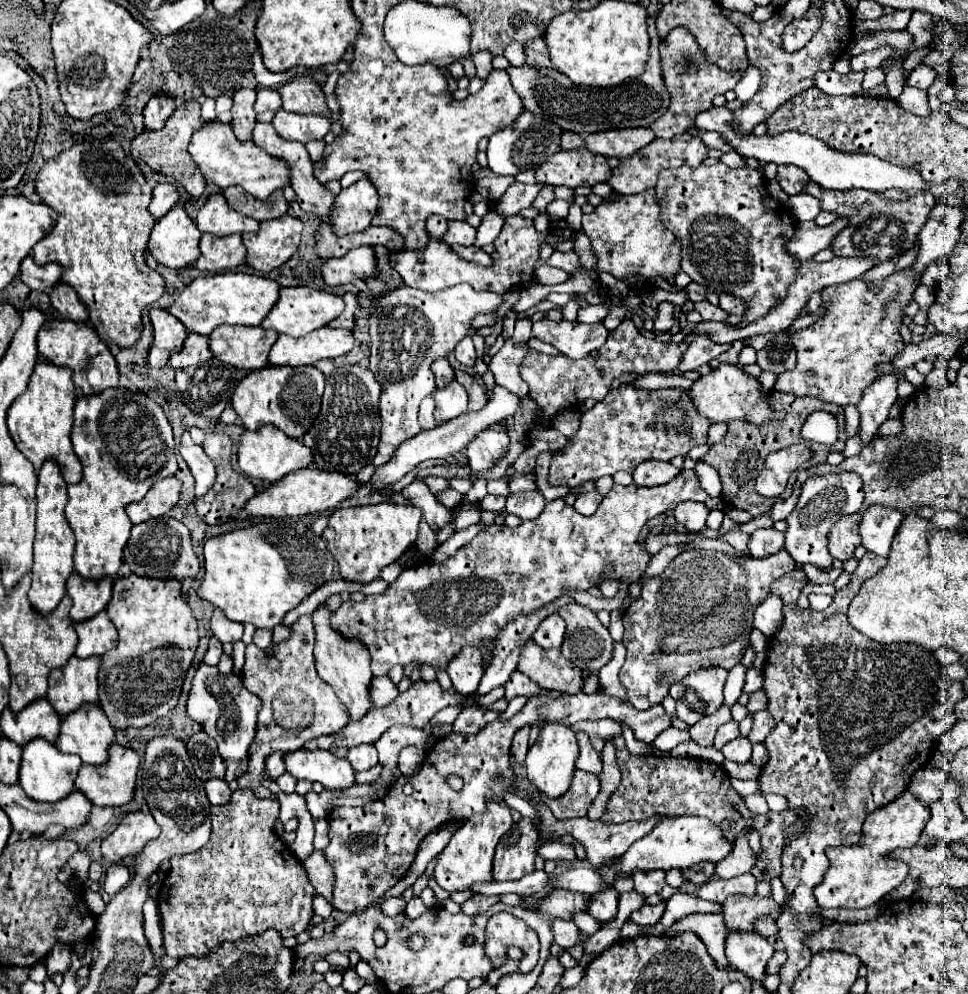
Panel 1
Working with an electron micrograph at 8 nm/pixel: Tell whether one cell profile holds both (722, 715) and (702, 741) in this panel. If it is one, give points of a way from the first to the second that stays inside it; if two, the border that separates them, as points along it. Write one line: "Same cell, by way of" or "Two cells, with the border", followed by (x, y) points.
Same cell, by way of (711, 731)

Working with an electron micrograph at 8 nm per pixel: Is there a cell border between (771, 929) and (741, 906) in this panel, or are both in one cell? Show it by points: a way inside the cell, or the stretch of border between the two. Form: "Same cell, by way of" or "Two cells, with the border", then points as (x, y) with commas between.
Two cells, with the border (752, 931), (753, 923), (755, 922), (755, 919), (758, 919), (759, 917), (769, 916), (772, 917), (772, 920), (776, 921)

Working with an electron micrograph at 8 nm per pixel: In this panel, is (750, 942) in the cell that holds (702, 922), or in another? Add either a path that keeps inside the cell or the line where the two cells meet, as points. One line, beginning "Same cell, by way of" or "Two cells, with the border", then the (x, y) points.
Two cells, with the border (728, 932), (728, 937), (726, 938), (725, 953), (727, 963), (729, 964), (730, 969)

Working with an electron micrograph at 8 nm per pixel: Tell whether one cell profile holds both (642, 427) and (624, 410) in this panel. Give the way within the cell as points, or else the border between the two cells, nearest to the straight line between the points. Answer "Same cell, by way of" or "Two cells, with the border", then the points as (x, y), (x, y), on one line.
Same cell, by way of (632, 417)

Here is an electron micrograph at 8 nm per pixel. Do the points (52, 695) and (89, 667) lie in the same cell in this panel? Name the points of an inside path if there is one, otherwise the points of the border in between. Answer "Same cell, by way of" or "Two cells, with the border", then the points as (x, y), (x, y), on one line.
Same cell, by way of (56, 695)

